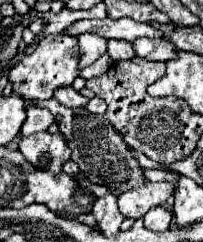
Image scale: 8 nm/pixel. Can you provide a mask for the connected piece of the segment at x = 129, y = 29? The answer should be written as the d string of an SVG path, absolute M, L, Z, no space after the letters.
M105 18L105 20L77 20L65 32L73 34L73 36L79 36L83 32L91 32L91 34L97 34L97 36L119 38L119 40L127 40L127 42L133 42L135 38L141 38L141 36L159 38L159 30L157 28L153 28L151 24L135 22L131 18L119 18L119 20L111 20L111 18Z

